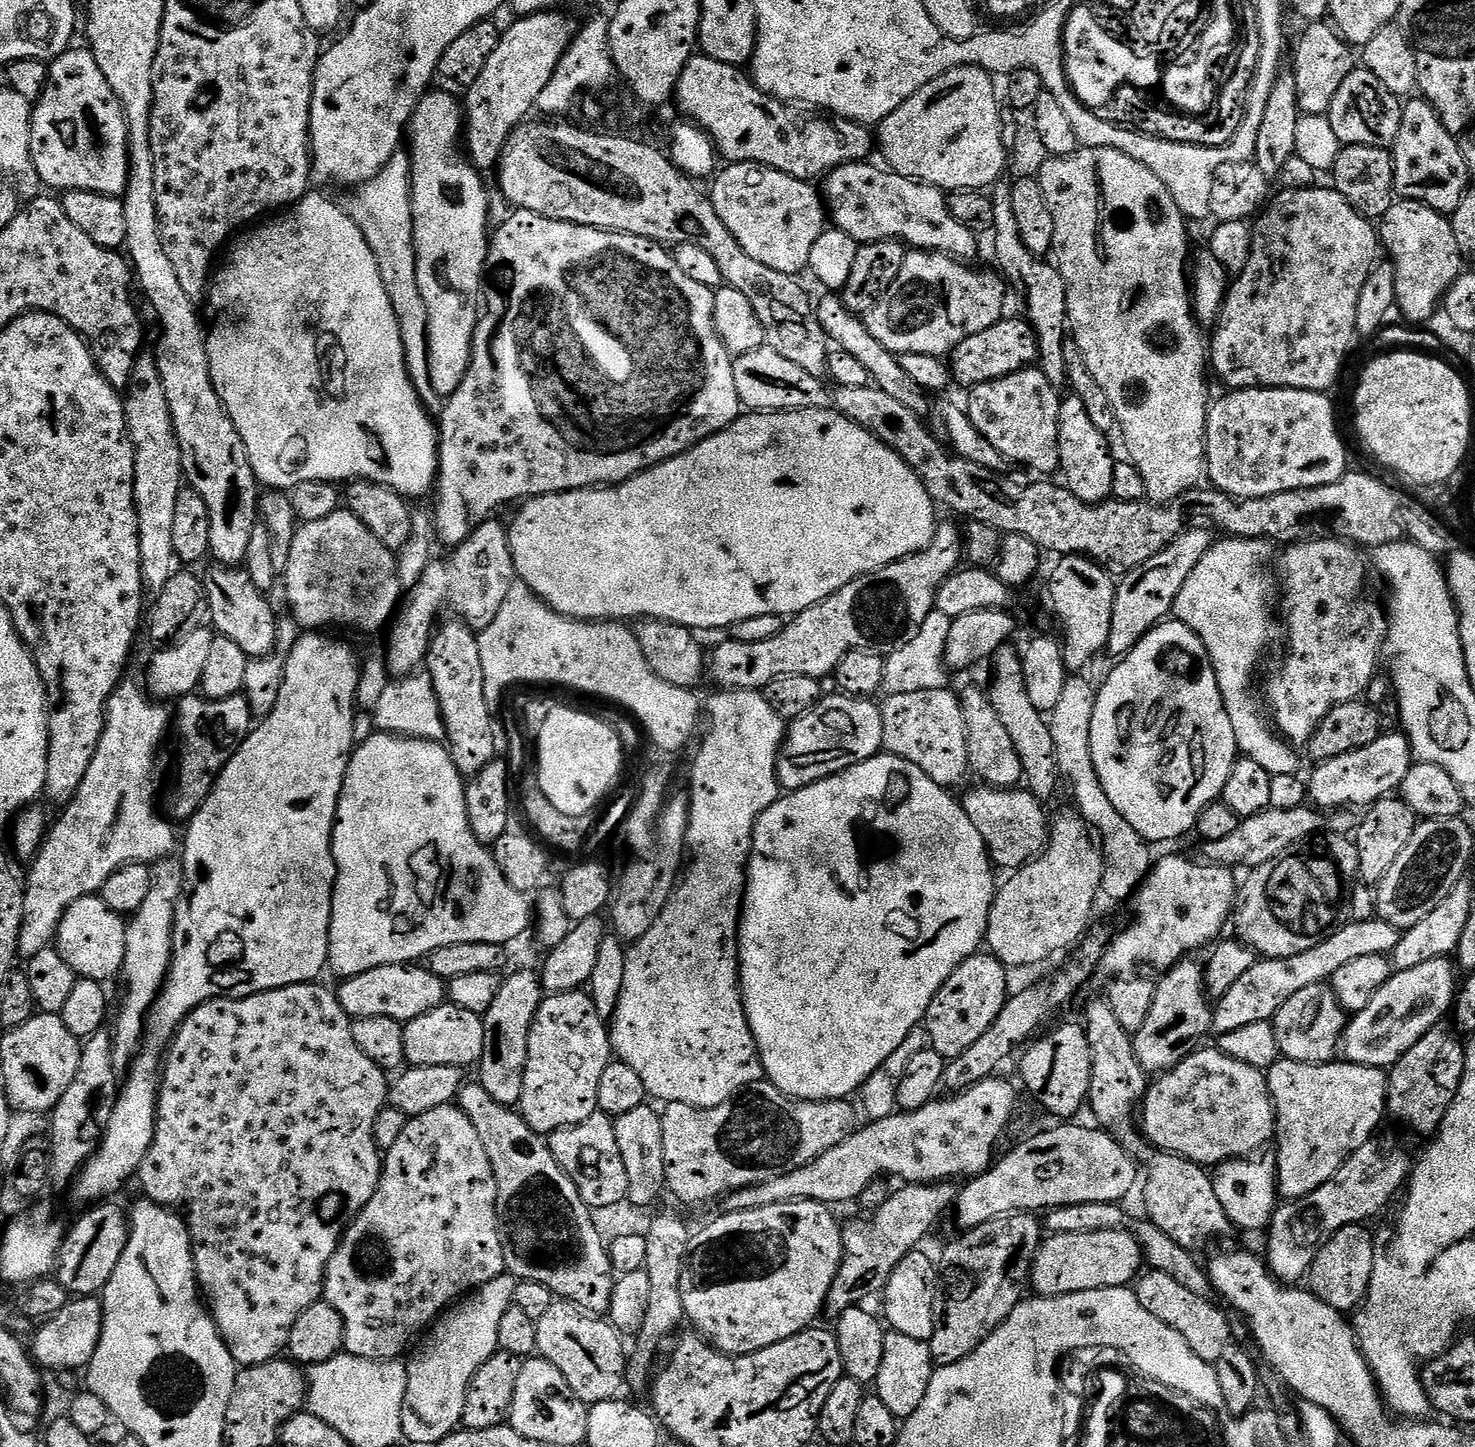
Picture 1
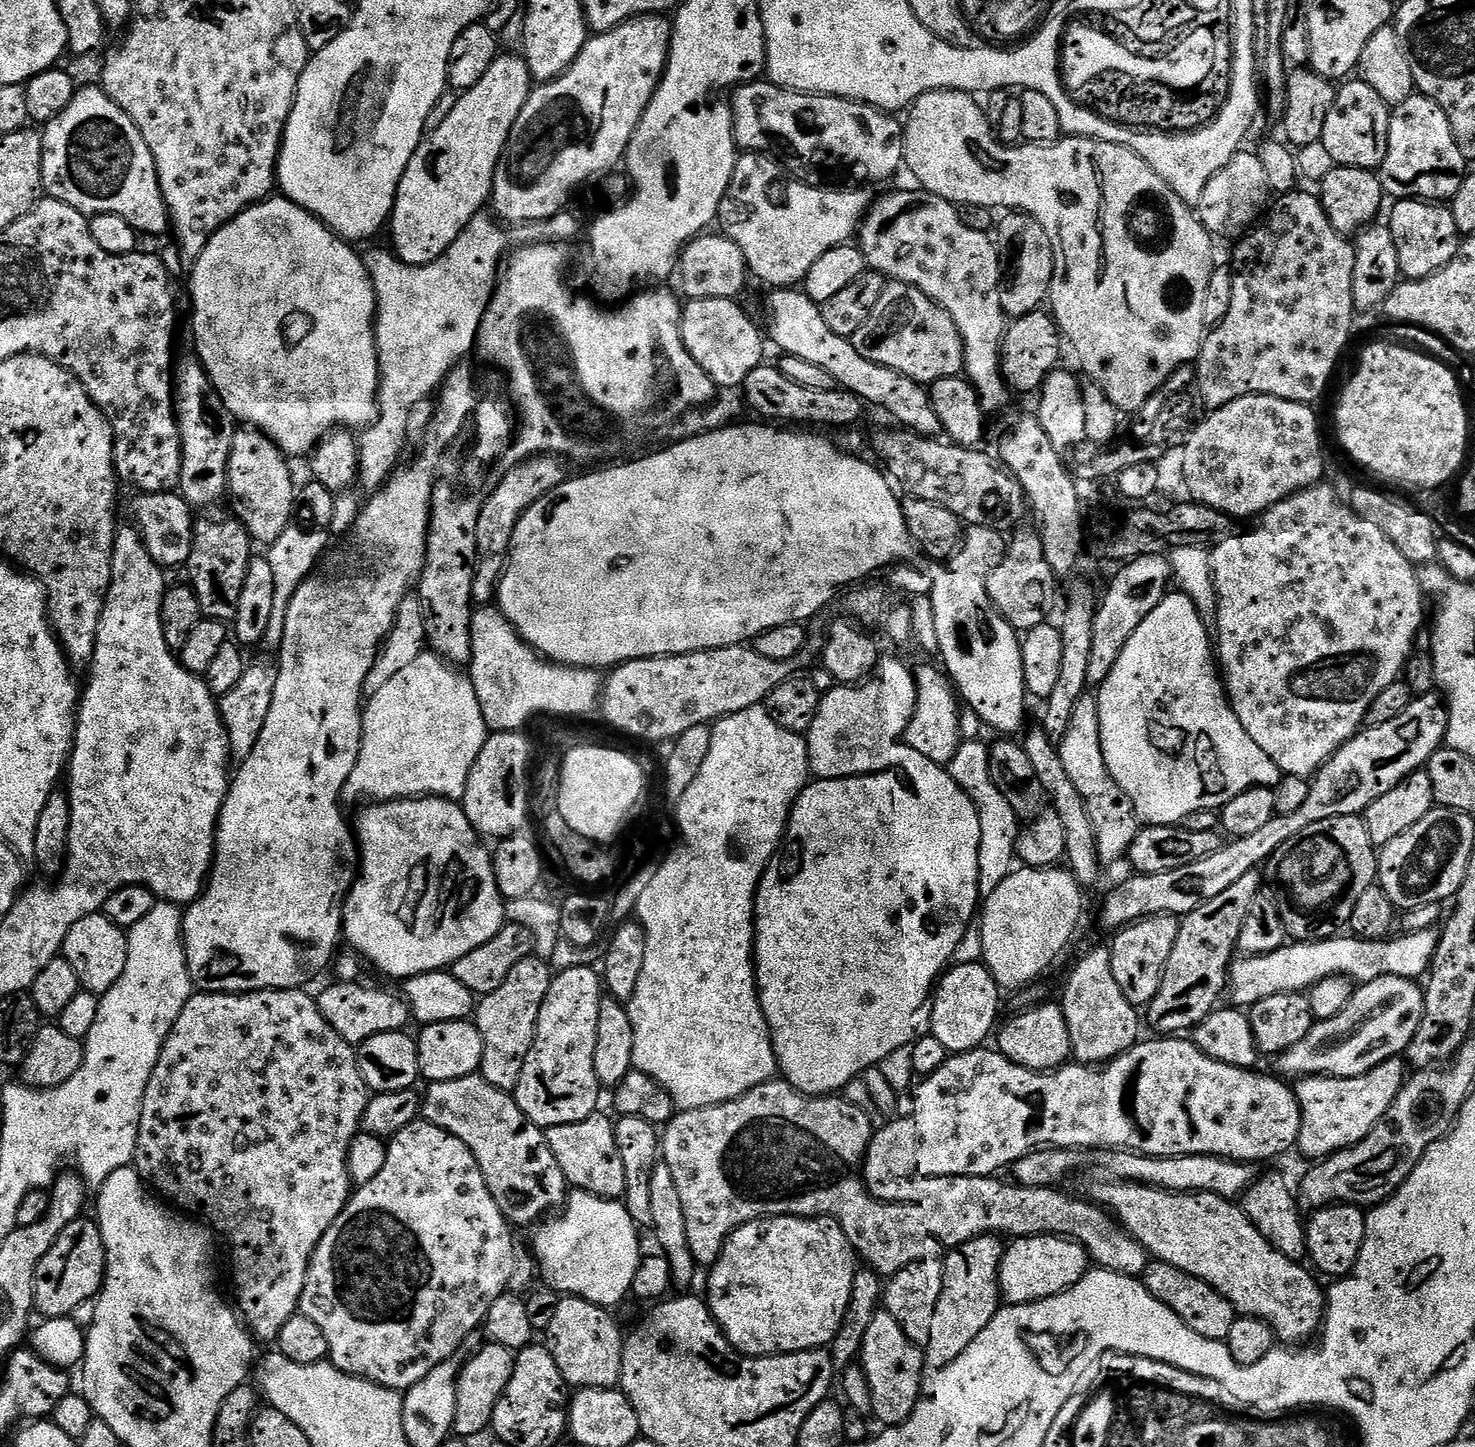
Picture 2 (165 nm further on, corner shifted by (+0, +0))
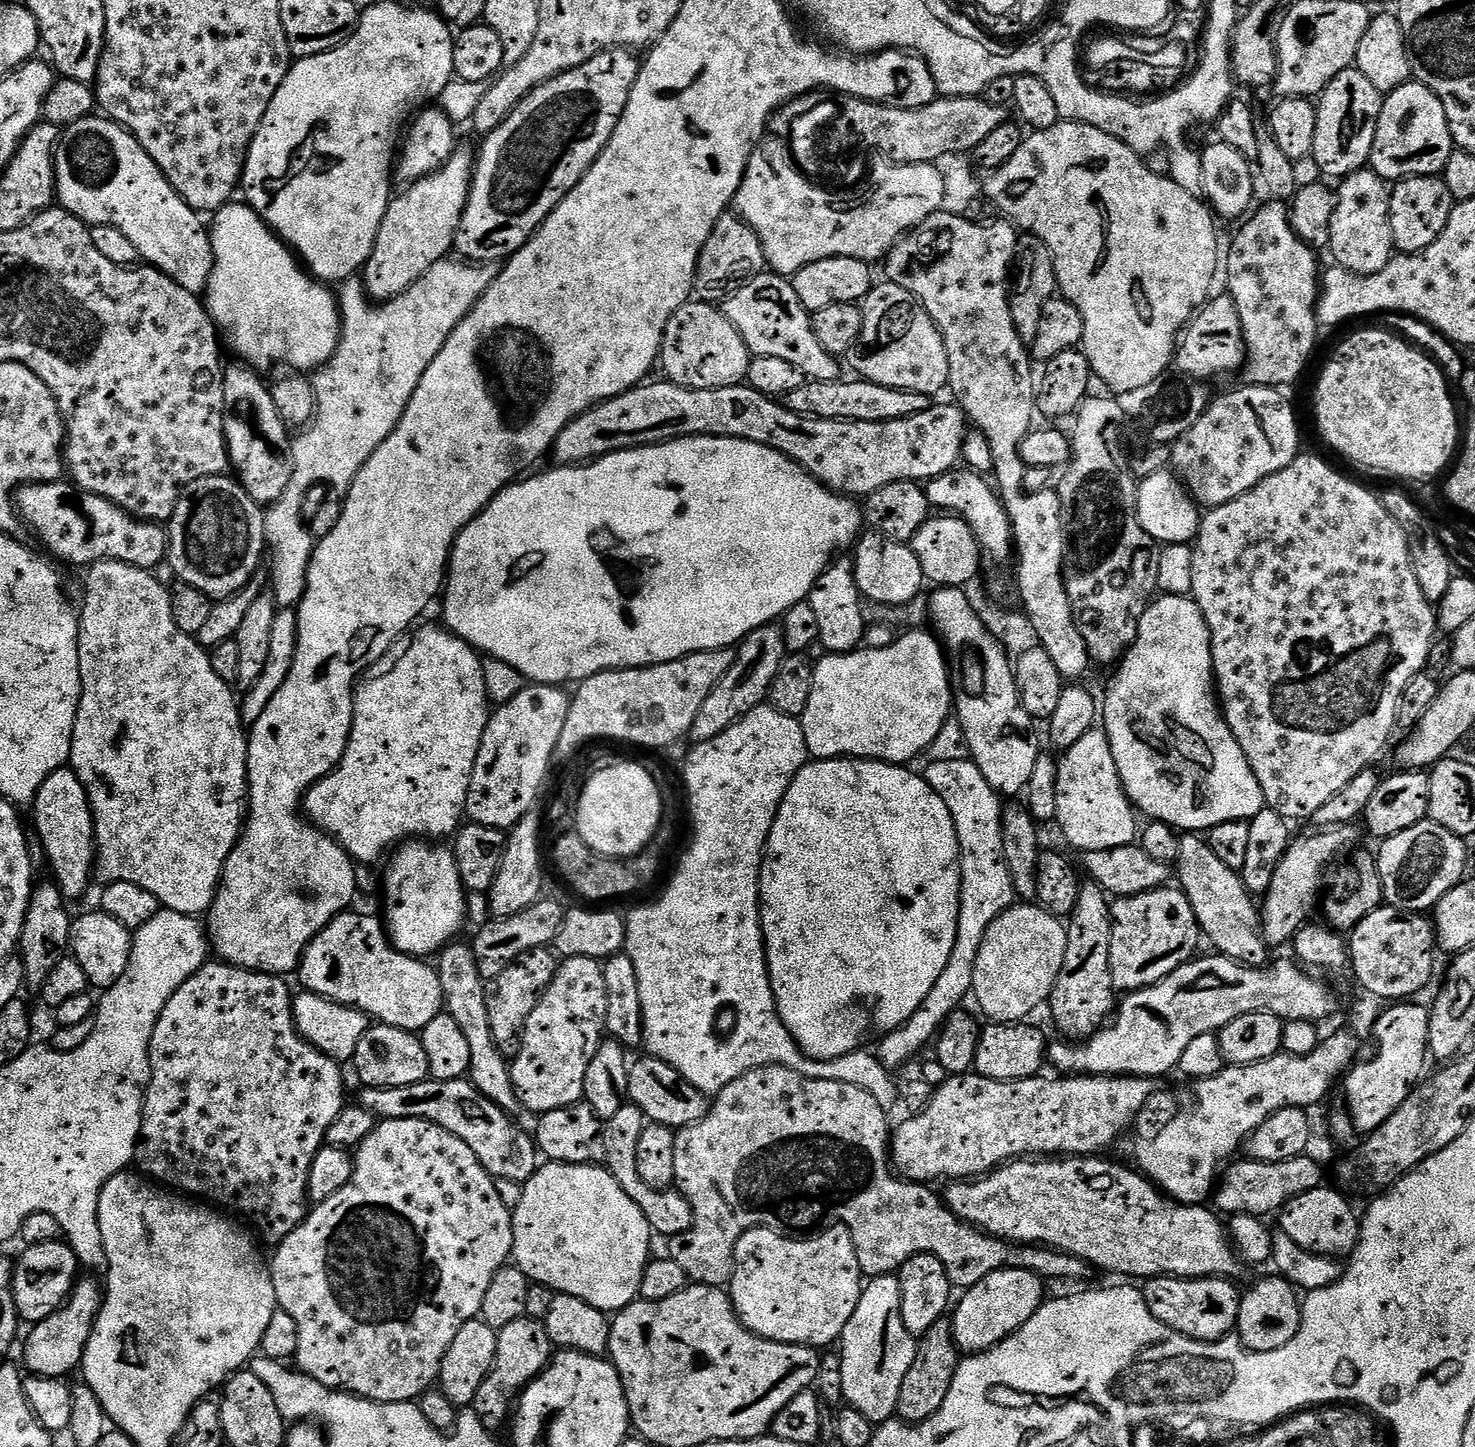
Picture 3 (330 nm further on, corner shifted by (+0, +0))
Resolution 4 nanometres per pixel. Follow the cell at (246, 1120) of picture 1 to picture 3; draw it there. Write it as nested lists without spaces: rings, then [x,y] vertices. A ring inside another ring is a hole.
[[[205,962],[190,979],[178,986],[174,998],[166,1002],[166,1010],[162,1010],[154,1026],[148,1047],[152,1077],[148,1079],[148,1090],[144,1094],[144,1117],[140,1127],[140,1141],[136,1144],[135,1163],[140,1164],[139,1171],[157,1185],[171,1186],[192,1198],[204,1198],[204,1195],[208,1195],[207,1199],[213,1205],[224,1210],[233,1208],[234,1211],[249,1216],[256,1223],[257,1230],[269,1240],[269,1245],[275,1246],[286,1239],[305,1218],[304,1204],[309,1203],[308,1179],[310,1166],[314,1166],[314,1154],[318,1154],[318,1150],[324,1147],[334,1118],[338,1118],[338,1114],[346,1106],[344,1072],[340,1069],[343,1067],[300,1037],[296,1024],[292,1021],[294,992],[293,989],[288,989],[287,979],[274,976],[271,972],[251,972],[249,968],[235,968],[232,964],[212,963]]]

